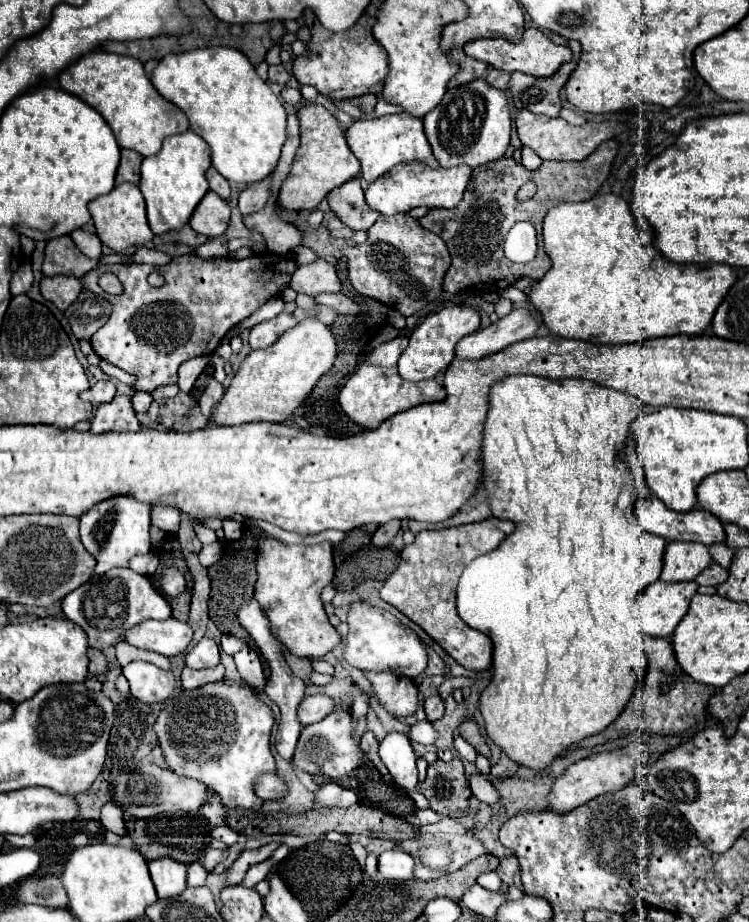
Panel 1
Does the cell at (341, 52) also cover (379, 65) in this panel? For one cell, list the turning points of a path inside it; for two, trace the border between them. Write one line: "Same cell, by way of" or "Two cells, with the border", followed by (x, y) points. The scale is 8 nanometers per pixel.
Same cell, by way of (355, 66)

